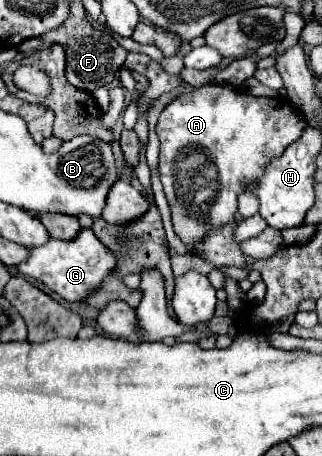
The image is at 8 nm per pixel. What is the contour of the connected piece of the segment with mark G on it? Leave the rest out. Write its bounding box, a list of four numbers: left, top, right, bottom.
[16,228,116,302]

